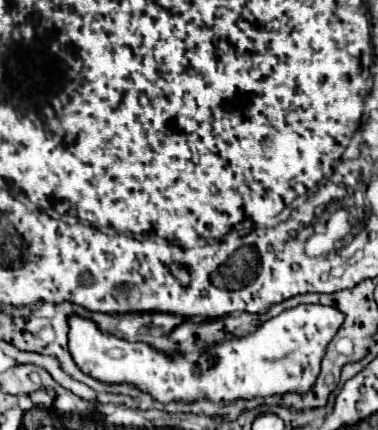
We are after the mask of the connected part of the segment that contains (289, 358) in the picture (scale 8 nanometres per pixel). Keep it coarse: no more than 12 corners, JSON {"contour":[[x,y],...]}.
{"contour":[[297,305],[197,363],[69,315],[69,353],[161,403],[307,393],[345,315]]}

